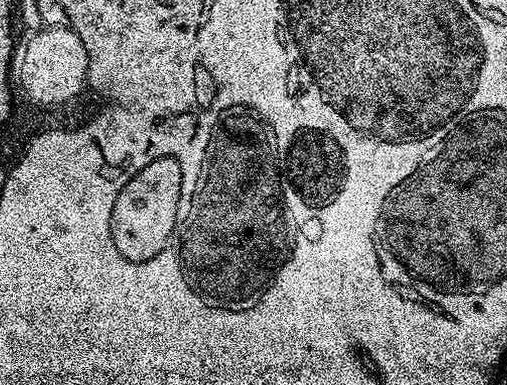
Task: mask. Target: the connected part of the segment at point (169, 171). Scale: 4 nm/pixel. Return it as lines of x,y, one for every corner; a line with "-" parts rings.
174,158
151,160
147,168
139,168
123,184
123,200
117,201
111,216
109,231
120,254
158,254
171,240
177,223
181,195
181,169

